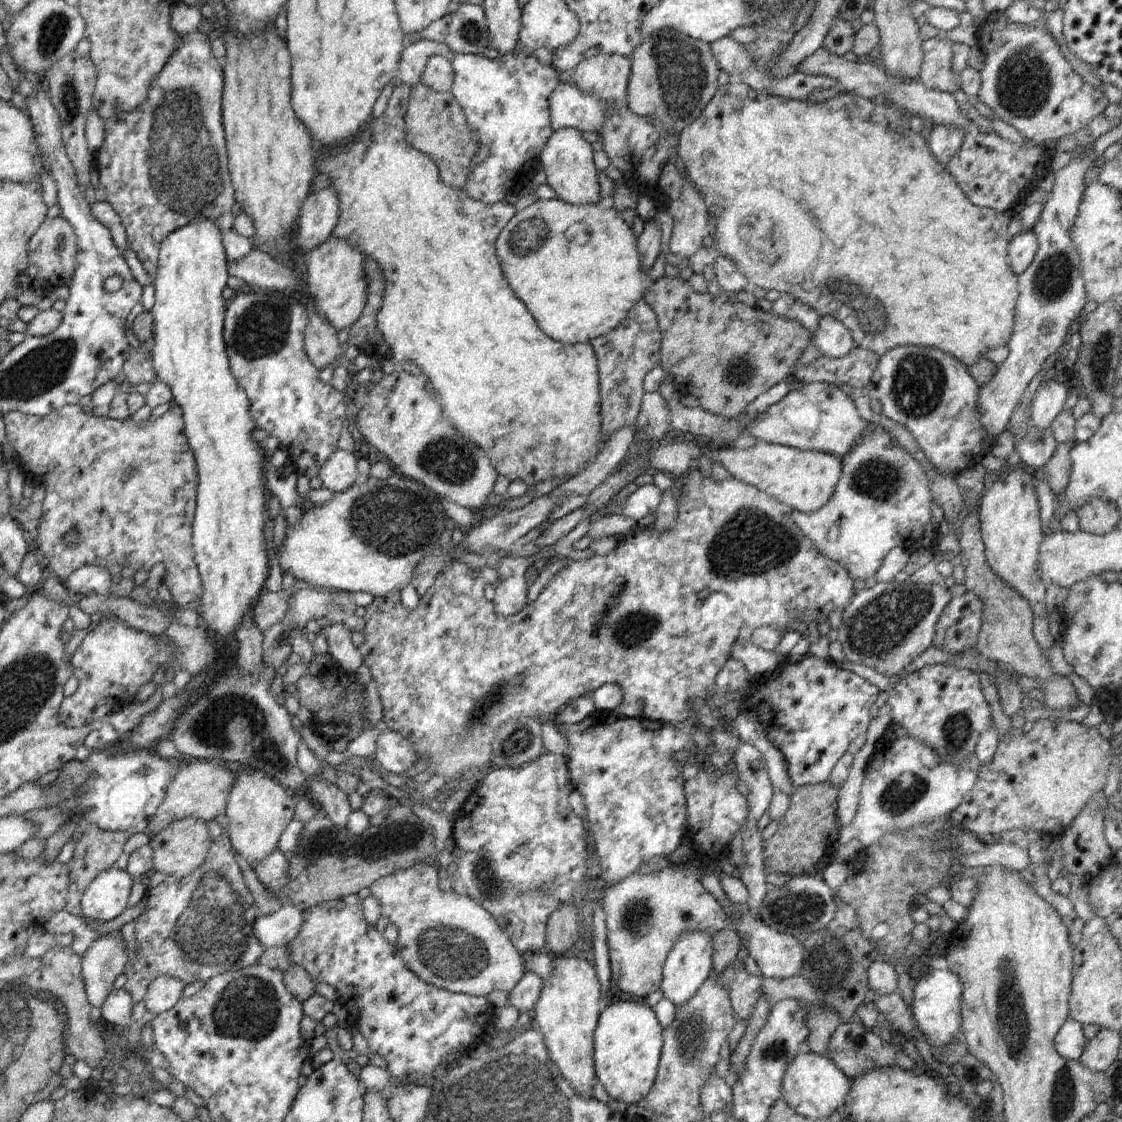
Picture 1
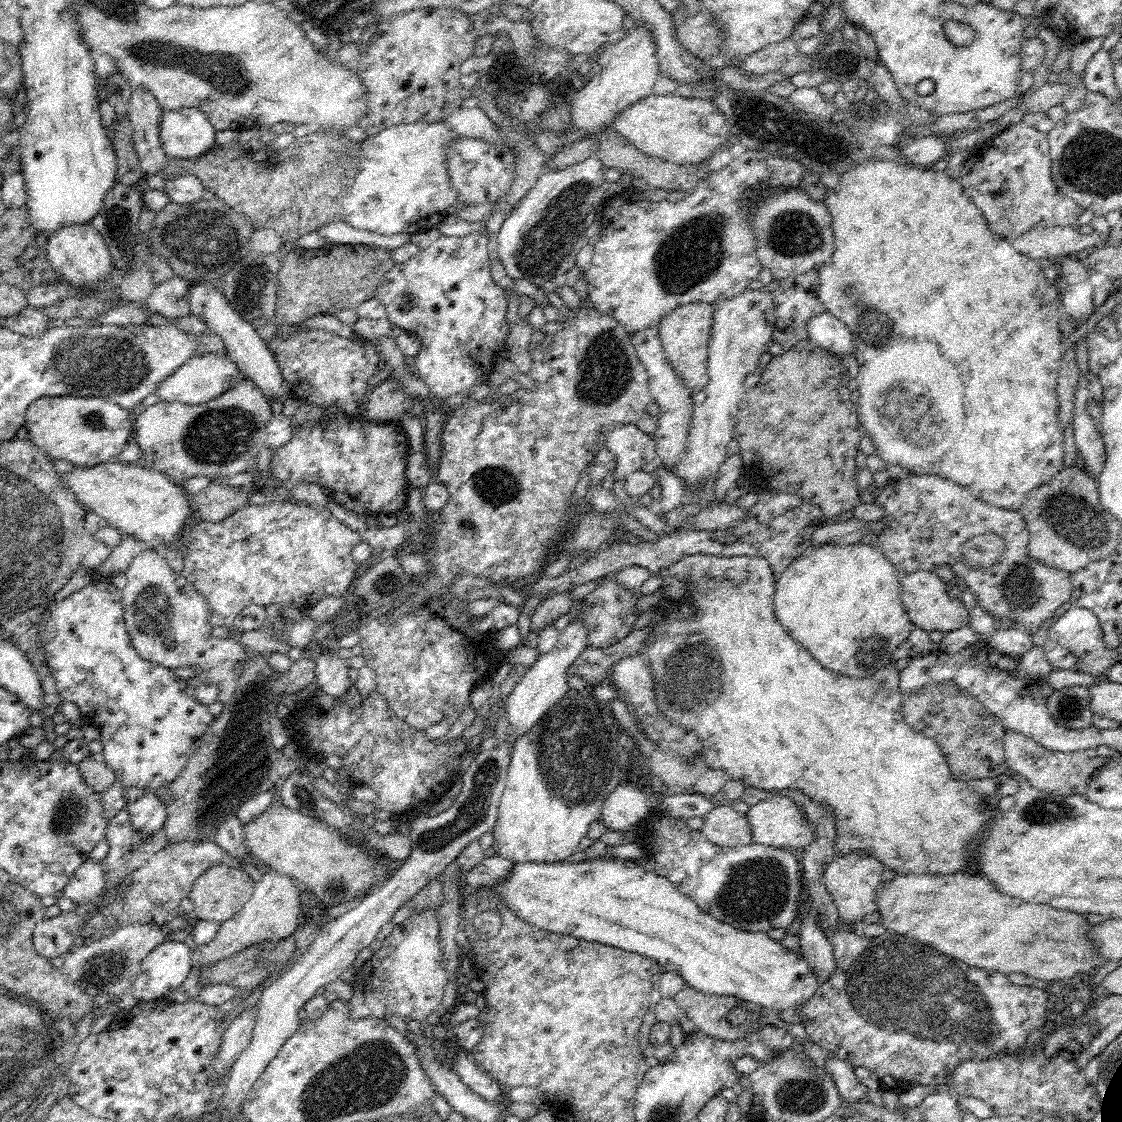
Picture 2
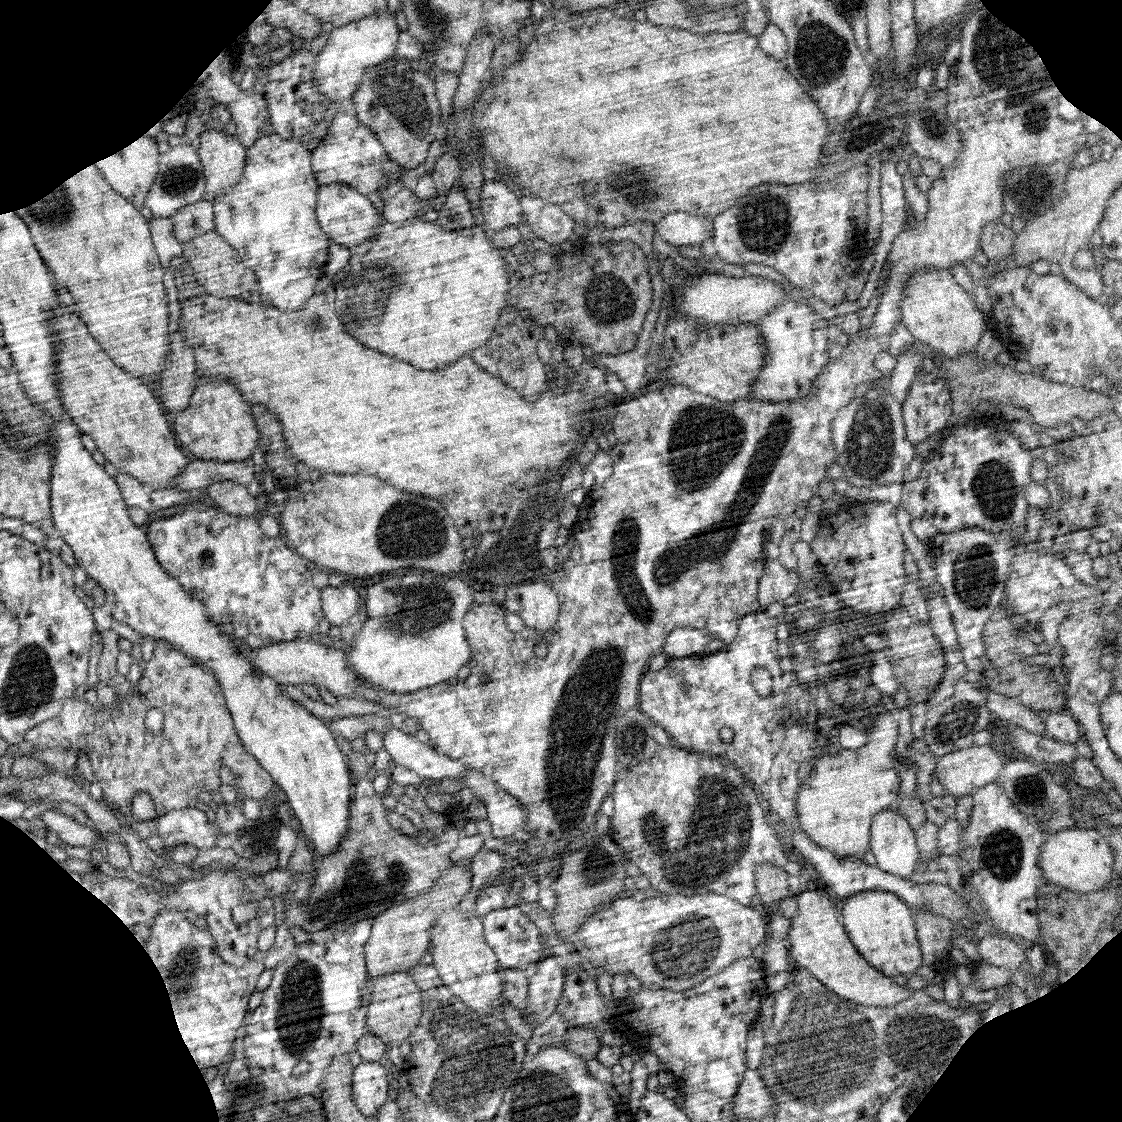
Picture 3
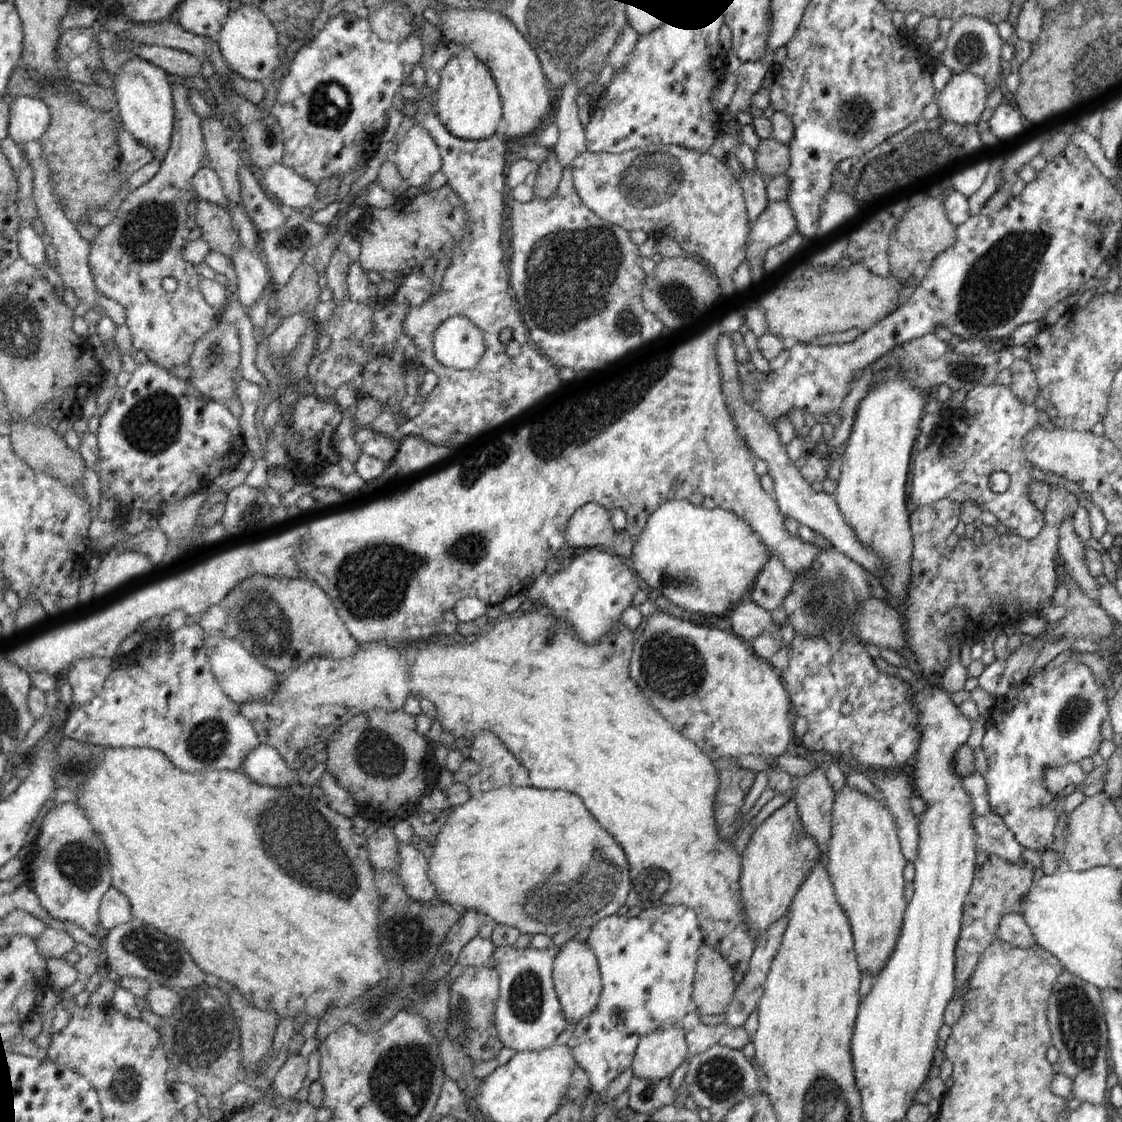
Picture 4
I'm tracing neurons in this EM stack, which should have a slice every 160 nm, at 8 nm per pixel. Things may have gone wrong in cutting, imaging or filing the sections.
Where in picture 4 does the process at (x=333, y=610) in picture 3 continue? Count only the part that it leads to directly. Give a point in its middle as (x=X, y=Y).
(x=747, y=620)

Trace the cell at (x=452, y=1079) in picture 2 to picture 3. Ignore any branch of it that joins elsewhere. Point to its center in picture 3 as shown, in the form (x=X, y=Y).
(x=71, y=834)

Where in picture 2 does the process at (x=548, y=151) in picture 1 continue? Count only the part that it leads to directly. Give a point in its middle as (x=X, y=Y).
(x=929, y=607)

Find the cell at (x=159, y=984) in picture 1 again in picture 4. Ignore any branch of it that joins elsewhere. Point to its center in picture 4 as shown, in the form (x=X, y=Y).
(x=961, y=99)

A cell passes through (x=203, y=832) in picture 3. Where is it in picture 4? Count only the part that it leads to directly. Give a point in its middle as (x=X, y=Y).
(x=986, y=435)

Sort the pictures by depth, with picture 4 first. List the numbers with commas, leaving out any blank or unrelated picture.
4, 3, 1, 2

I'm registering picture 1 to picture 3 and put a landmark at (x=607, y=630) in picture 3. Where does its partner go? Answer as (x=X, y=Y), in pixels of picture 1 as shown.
(x=561, y=644)

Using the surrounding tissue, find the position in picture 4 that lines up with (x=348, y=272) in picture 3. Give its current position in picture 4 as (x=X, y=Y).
(x=603, y=912)

